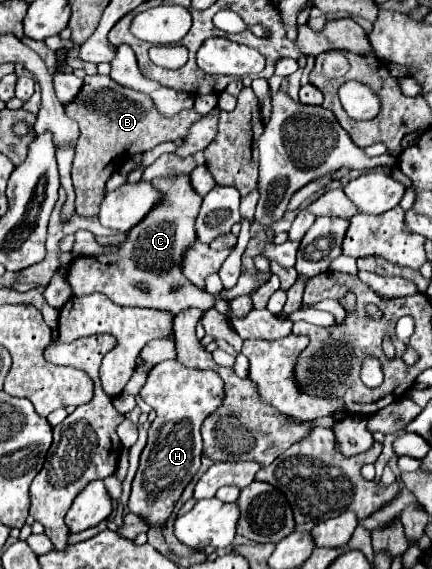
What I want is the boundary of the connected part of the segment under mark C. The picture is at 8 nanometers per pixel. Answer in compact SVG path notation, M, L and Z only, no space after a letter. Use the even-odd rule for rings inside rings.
M189 174L155 178L153 186L163 192L161 204L153 208L149 216L129 232L129 238L119 246L119 250L107 256L81 256L73 260L67 280L75 296L101 292L117 306L153 308L169 312L173 316L191 306L199 306L199 310L207 312L215 306L217 297L197 288L181 274L181 256L197 238L195 218L203 198L193 192L193 186L189 184ZM135 282L145 282L149 286L149 292L141 292L139 288L135 288ZM175 282L179 282L179 288L173 292L171 286Z

